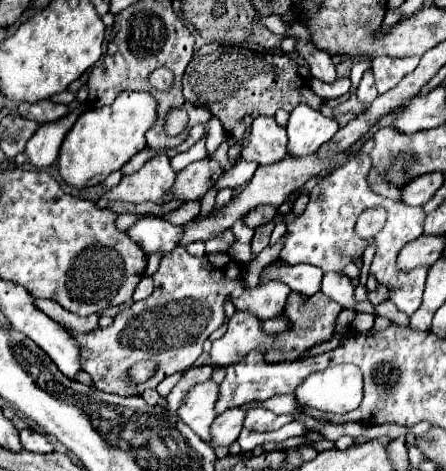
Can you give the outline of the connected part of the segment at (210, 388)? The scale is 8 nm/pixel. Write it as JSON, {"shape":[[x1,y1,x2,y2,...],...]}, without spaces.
{"shape":[[212,380,192,386,178,408,178,416,204,440,210,444,210,426,216,418,214,404,218,398,218,386]]}

